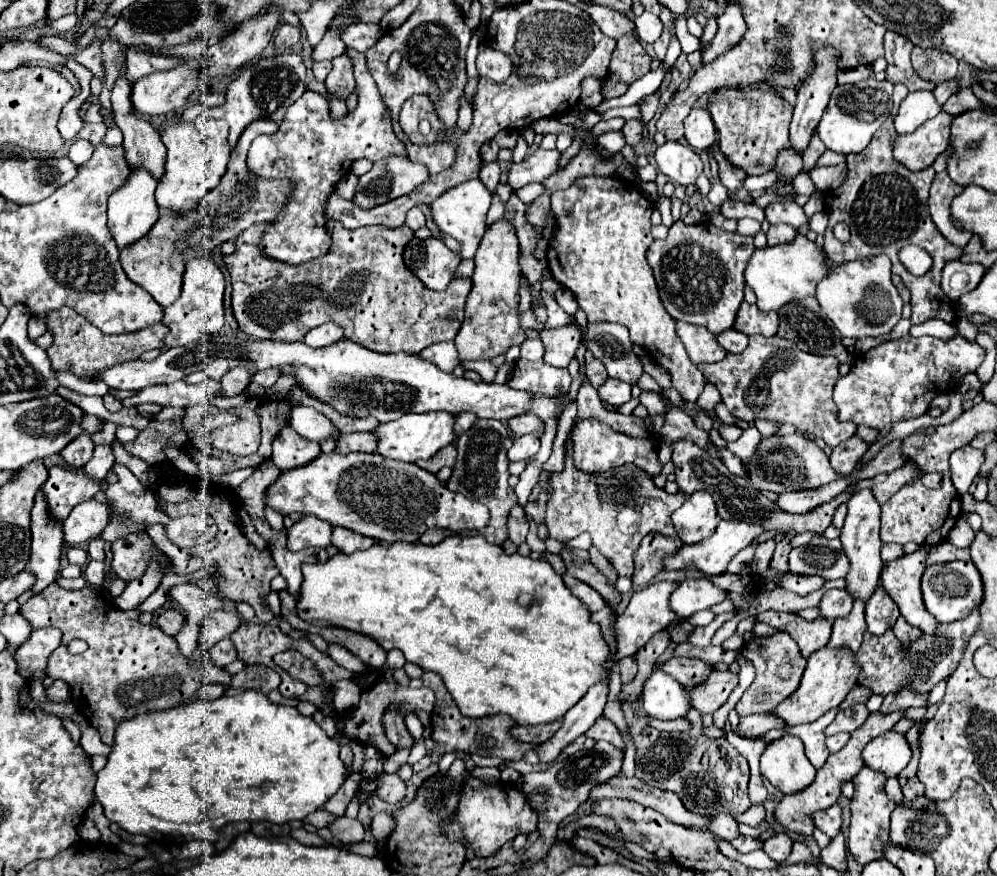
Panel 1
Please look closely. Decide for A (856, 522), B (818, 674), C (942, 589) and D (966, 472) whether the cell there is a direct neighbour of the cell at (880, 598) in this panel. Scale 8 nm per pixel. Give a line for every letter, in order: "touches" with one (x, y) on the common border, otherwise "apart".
A: touches (872, 594)
B: apart
C: apart
D: apart

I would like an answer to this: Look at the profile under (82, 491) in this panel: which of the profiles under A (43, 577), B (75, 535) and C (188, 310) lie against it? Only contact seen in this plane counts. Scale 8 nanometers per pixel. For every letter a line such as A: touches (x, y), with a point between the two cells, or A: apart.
A: touches (47, 509)
B: touches (76, 505)
C: apart

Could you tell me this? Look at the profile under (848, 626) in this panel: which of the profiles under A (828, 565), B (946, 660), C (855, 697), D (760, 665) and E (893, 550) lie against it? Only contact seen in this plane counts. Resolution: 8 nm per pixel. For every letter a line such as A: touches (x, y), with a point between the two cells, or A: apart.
A: apart
B: touches (862, 641)
C: apart
D: apart
E: apart

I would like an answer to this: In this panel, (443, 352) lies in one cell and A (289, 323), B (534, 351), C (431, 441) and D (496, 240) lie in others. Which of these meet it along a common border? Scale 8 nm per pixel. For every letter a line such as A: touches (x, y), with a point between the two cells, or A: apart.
A: touches (435, 343)
B: apart
C: apart
D: touches (456, 350)

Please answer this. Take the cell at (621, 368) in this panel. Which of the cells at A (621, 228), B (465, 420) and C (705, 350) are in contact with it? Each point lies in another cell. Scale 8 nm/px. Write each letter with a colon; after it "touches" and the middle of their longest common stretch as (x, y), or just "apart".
A: touches (615, 323)
B: apart
C: apart

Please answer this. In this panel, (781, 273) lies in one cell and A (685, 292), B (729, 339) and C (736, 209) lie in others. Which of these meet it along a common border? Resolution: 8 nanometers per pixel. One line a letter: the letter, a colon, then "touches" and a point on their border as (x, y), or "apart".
A: touches (745, 267)
B: apart
C: apart

